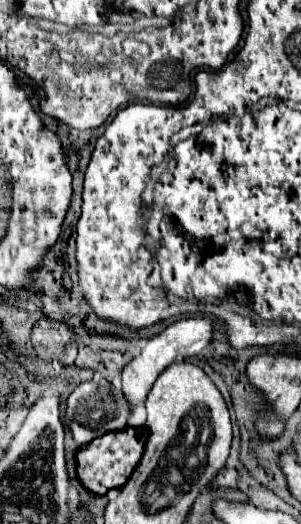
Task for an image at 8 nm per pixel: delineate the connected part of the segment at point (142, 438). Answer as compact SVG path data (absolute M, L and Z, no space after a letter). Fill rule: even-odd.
M126 426L124 430L116 430L116 432L106 432L106 436L98 436L96 440L92 440L90 444L82 446L76 452L76 474L80 484L96 494L102 496L112 488L122 488L126 484L126 480L130 478L132 470L136 468L138 460L142 458L144 452L144 442L146 442L146 428L132 428Z

